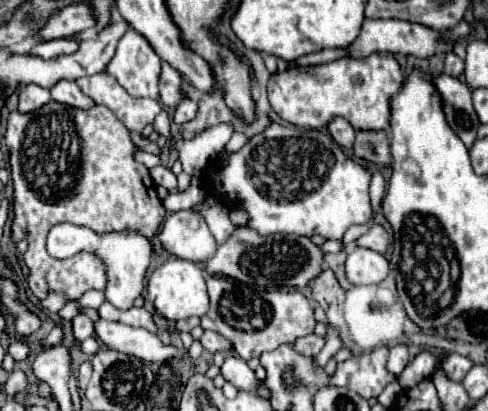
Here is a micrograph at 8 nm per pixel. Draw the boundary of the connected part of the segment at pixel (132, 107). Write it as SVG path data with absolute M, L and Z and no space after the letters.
M97 73L97 75L91 75L91 77L81 77L75 83L95 103L109 107L115 113L115 117L129 131L139 131L141 133L143 127L149 125L149 123L153 123L153 119L161 111L161 103L159 101L131 97L107 73Z

